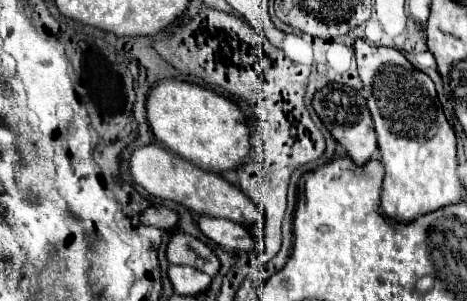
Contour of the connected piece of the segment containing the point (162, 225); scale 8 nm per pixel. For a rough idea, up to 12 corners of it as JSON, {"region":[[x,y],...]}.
{"region":[[162,205],[140,213],[140,223],[174,229],[178,213]]}

